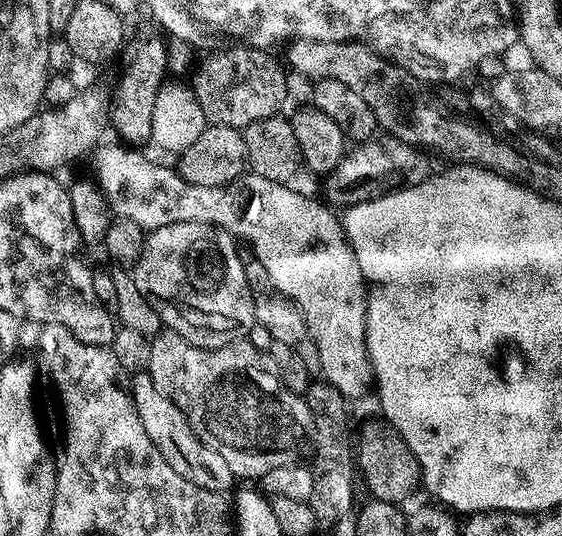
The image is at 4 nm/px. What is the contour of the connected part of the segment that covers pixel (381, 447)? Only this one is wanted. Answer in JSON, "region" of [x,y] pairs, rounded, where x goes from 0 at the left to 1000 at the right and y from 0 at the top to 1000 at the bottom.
{"region":[[[653,784],[644,789],[639,802],[639,826],[628,832],[628,847],[635,856],[635,877],[653,897],[653,914],[662,931],[676,937],[701,937],[717,940],[717,935],[749,907],[749,886],[746,868],[728,843],[728,828],[708,810],[687,785]]]}

